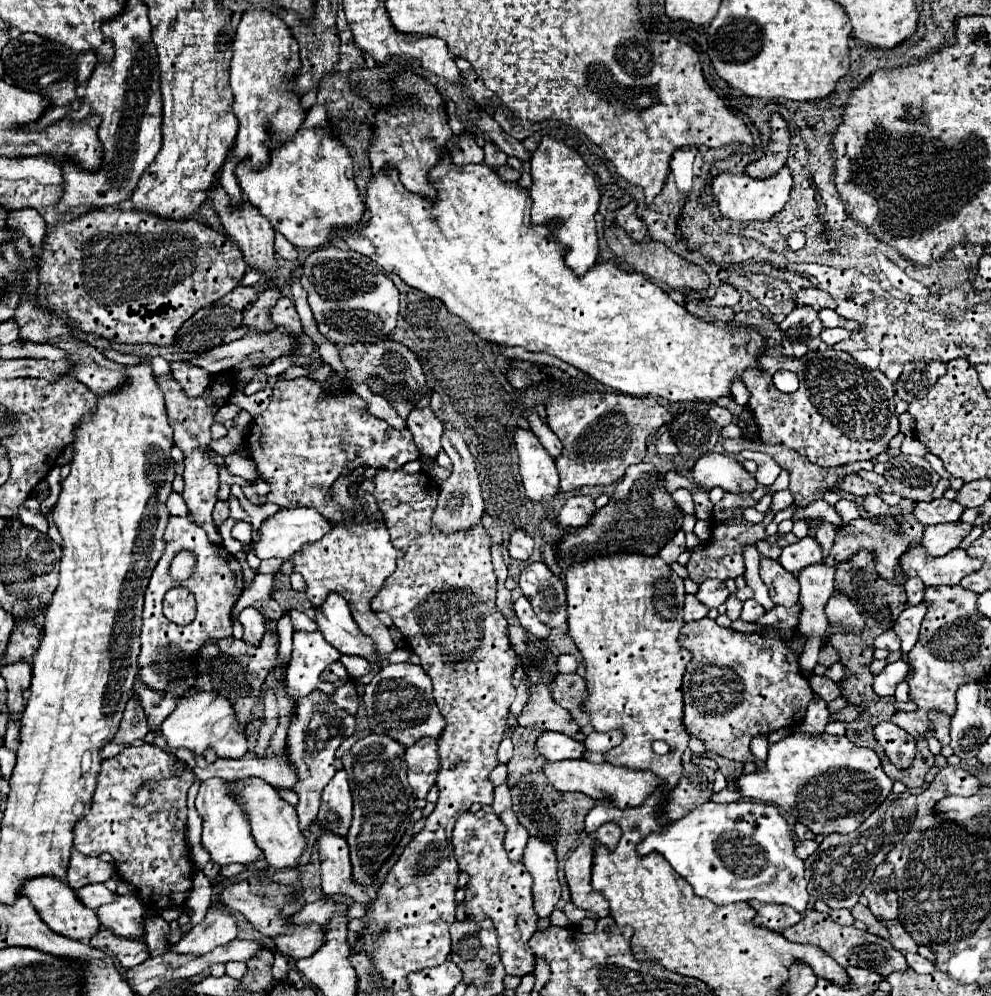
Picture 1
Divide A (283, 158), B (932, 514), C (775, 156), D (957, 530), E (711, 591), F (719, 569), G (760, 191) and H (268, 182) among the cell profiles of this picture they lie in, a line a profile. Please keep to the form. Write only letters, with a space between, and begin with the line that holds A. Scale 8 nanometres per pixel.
A H
B
C
D
E
F
G

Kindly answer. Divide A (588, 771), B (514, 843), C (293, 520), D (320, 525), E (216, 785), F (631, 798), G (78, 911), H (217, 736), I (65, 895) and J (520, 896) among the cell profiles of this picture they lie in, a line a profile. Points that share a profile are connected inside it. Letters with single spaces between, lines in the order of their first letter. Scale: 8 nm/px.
A F
B
C D
E
G I
H
J

